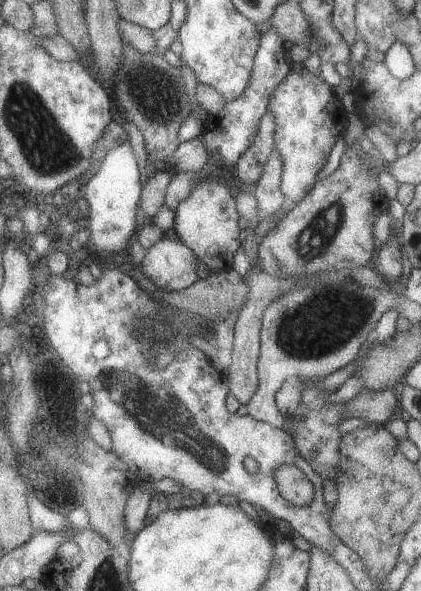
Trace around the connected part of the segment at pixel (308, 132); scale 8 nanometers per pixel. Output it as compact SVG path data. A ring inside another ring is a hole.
M306 68L301 76L286 78L273 91L269 109L275 115L277 125L275 145L285 161L282 189L288 203L294 203L292 205L308 200L320 169L324 169L334 145L344 136L349 112L340 99L334 85Z

